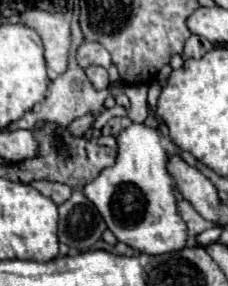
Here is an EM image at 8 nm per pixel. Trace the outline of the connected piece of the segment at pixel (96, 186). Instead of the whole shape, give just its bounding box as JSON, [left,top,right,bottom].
[84,124,190,254]

